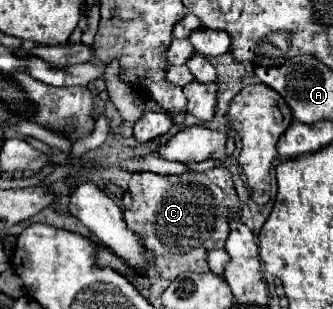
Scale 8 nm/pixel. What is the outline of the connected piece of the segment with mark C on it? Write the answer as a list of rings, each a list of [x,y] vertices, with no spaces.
[[[216,166],[208,172],[184,172],[180,176],[134,172],[128,192],[132,194],[132,206],[124,210],[124,220],[152,254],[152,264],[160,276],[170,282],[182,272],[210,272],[208,252],[224,250],[230,222],[242,220],[240,198],[226,166]]]

